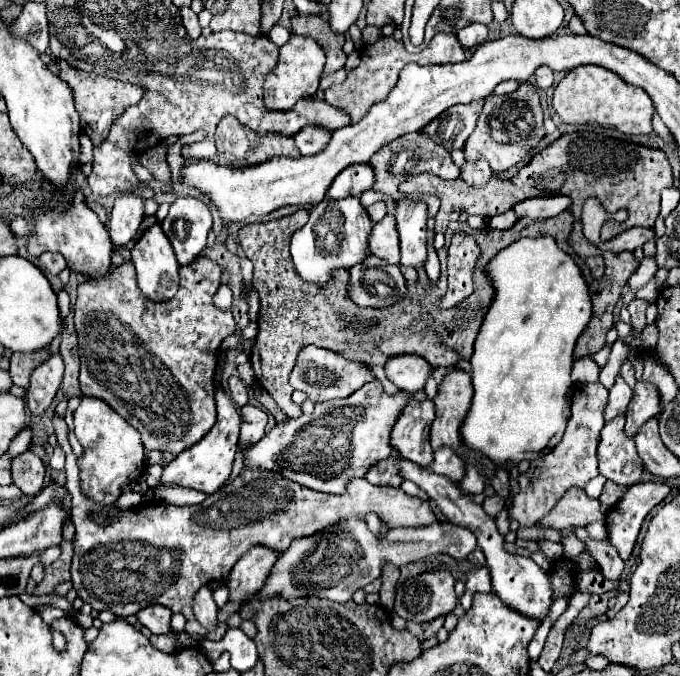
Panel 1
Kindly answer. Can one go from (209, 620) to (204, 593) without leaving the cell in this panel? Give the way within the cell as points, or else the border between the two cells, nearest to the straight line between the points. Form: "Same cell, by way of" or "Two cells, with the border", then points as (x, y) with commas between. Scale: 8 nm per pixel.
Same cell, by way of (210, 607)

